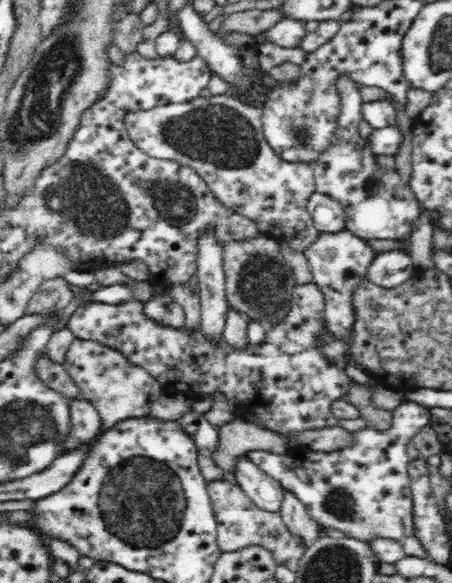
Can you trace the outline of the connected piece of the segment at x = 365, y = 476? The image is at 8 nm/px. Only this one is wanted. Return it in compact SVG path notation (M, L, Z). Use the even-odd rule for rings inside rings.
M403 401L391 413L393 424L389 430L379 431L369 426L355 430L352 432L353 442L333 452L309 450L303 456L290 458L288 455L281 456L259 449L247 452L244 456L253 461L265 474L281 483L284 491L291 491L321 528L333 528L342 532L345 537L362 541L379 536L401 542L406 536L414 535L412 492L408 475L411 460L407 445L411 438L430 422L430 412L425 405Z

